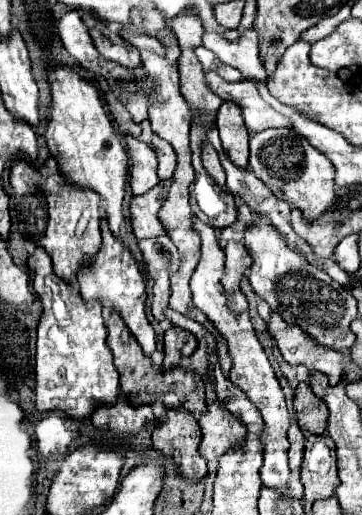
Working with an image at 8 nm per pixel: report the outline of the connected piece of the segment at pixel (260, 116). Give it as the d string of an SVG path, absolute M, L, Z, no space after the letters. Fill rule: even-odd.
M207 73L207 87L219 95L223 101L239 105L245 125L251 135L265 131L269 127L287 127L289 119L279 115L269 103L265 103L255 85L247 83L225 83L217 73Z

